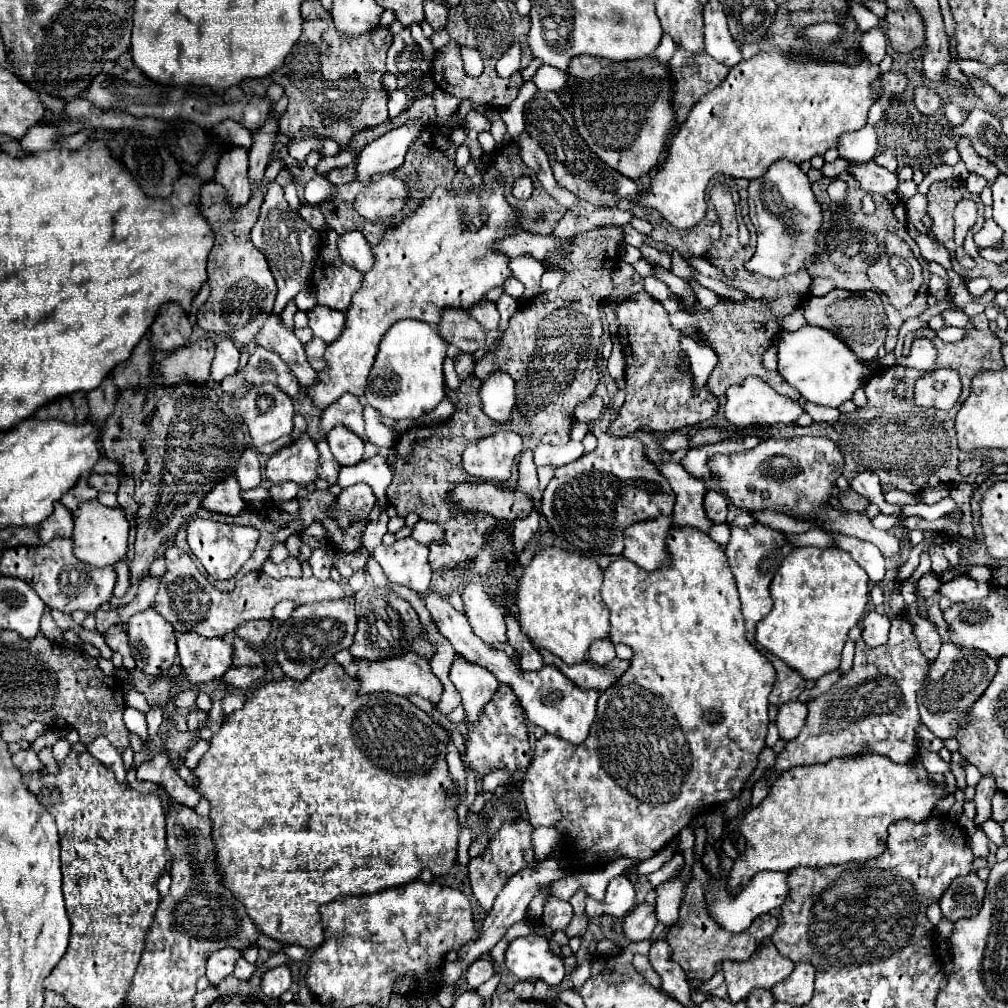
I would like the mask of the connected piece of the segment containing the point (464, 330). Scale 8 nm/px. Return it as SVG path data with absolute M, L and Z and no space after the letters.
M447 308L439 326L439 334L453 346L463 352L473 354L475 350L485 346L485 330L483 326L469 316L467 310L461 308Z

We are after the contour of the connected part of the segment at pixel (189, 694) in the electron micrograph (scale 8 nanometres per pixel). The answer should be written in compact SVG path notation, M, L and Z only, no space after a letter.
M187 690L177 693L173 697L173 703L178 708L195 709L197 693L193 690Z

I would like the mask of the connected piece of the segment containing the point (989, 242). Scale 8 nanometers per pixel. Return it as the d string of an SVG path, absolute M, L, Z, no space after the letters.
M993 218L985 220L985 226L975 234L975 244L977 246L995 246L1003 238L1003 230L997 226Z

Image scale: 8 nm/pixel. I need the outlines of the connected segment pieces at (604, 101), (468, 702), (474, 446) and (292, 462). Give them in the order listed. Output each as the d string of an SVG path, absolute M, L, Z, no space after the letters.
M577 56L571 58L567 72L567 88L571 92L571 116L575 120L577 132L587 142L587 146L613 170L621 172L623 176L637 180L649 174L657 164L665 150L665 142L673 130L677 130L675 120L675 80L671 78L671 70L667 64L659 64L657 58L641 58L641 60L627 60L627 62L611 62L607 58L595 56Z
M455 654L451 670L449 670L449 680L457 688L461 700L463 700L463 710L465 710L465 722L469 726L477 726L479 714L483 706L493 698L497 692L499 680L481 664L469 662L461 654Z
M501 430L493 436L471 442L463 452L463 468L475 478L507 484L513 462L521 454L521 446L523 442L517 432Z
M305 432L267 460L265 476L275 484L281 484L285 480L309 484L317 478L317 464L319 452L315 440Z

